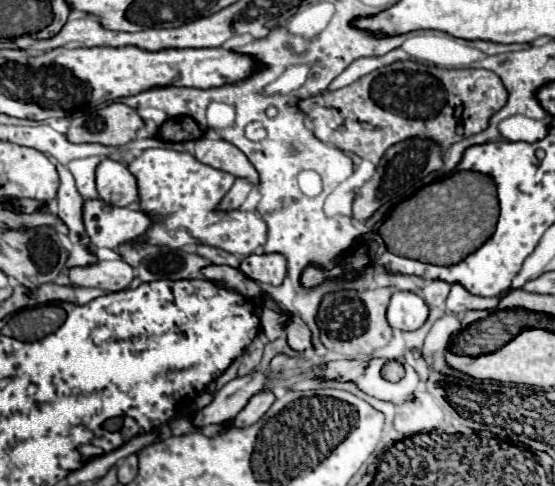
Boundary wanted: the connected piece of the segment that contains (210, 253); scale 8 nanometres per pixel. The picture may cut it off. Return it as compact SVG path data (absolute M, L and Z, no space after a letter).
M198 245L198 253L208 259L212 265L228 265L235 269L239 269L240 259L236 256L226 253L225 251L220 251L216 247L208 247L208 245Z

